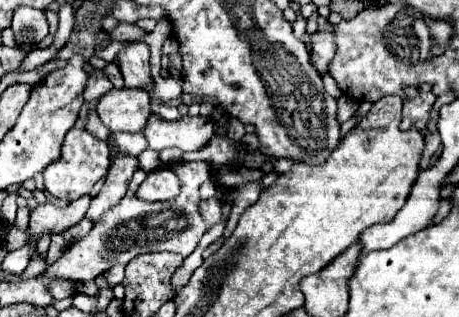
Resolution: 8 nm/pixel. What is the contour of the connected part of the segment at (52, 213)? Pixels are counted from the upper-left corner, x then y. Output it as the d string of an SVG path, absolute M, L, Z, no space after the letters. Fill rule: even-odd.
M83 195L81 199L69 203L65 209L57 209L51 203L39 205L35 211L31 211L31 221L29 229L33 231L35 239L39 239L41 233L51 231L51 233L61 233L63 229L79 223L89 207L91 195Z

